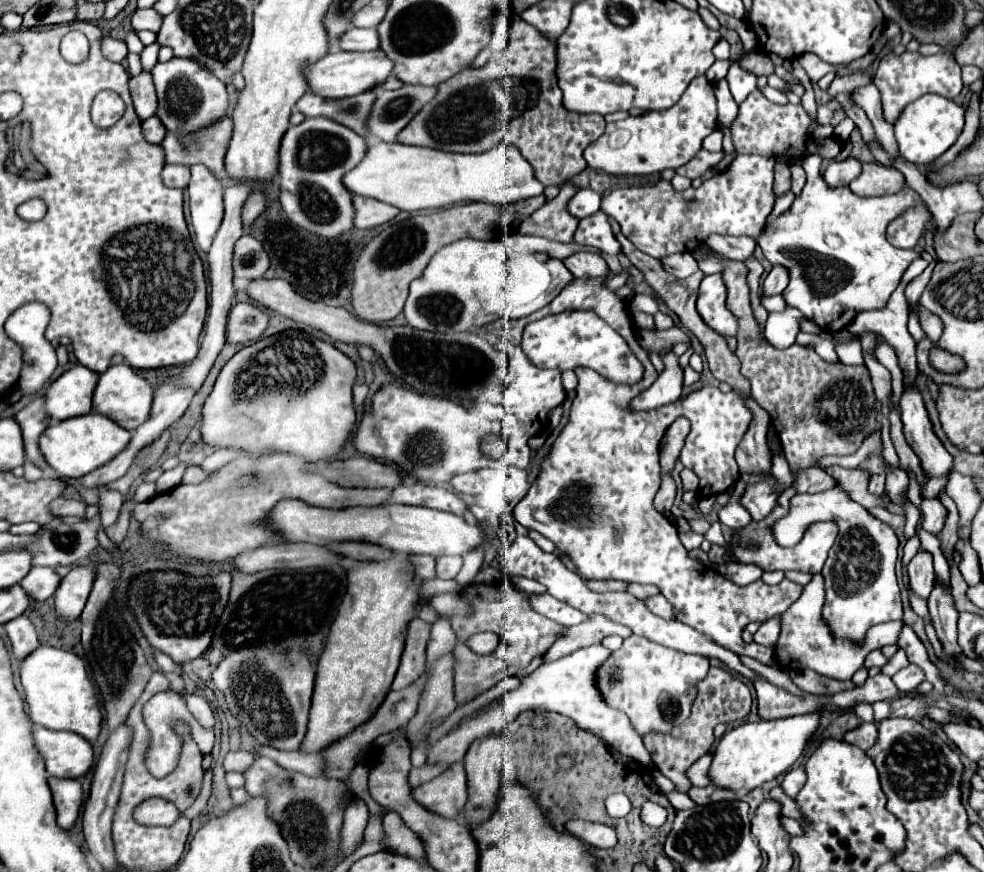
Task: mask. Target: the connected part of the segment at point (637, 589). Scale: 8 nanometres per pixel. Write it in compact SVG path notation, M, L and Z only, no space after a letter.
M632 583L629 585L627 592L633 594L636 598L644 600L647 597L658 594L660 591L654 585L640 585L637 583Z

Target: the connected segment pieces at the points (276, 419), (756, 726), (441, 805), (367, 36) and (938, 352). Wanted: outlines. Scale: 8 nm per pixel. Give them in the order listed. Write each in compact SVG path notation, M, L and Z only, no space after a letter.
M289 330L271 338L265 338L265 348L275 348L275 340L279 340L283 358L275 362L277 368L257 368L261 374L271 372L271 392L263 392L263 396L253 396L251 400L239 400L239 393L235 392L239 368L243 368L243 364L251 364L259 354L255 348L243 348L243 354L233 356L225 364L203 406L203 442L223 448L251 448L255 454L273 448L277 452L303 456L311 462L333 458L345 444L357 420L351 396L351 386L357 376L355 362L333 344L311 338L311 334L303 330Z
M799 714L787 716L779 720L757 720L747 722L731 732L727 732L713 752L713 764L709 776L713 784L729 788L729 790L753 790L769 780L775 780L779 774L791 770L791 766L799 760L805 750L809 738L817 732L821 724L821 714Z
M463 762L451 764L435 780L413 788L415 800L425 808L459 820L459 812L467 802L467 782L463 782Z
M351 28L339 38L341 50L377 50L379 48L379 34L371 28Z
M939 346L931 348L931 352L929 352L929 362L931 362L931 366L933 366L935 370L945 372L945 374L959 374L959 372L963 370L961 360L959 360L957 356L941 350Z

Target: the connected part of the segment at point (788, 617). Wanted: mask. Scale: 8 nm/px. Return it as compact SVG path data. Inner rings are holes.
M815 574L813 580L803 588L801 598L781 616L781 634L775 644L775 662L779 664L779 668L783 668L783 670L809 668L809 670L815 670L827 678L849 680L863 666L865 656L871 650L877 650L885 644L897 644L897 636L903 626L903 620L877 624L875 628L867 630L863 644L851 644L851 640L831 636L831 628L827 628L827 624L823 624L823 616L821 616L823 602L825 602L823 576Z

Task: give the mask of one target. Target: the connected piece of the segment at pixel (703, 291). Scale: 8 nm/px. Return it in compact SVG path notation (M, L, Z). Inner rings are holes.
M711 274L701 280L697 312L701 314L703 322L721 336L737 334L737 318L725 306L725 288L719 274Z

